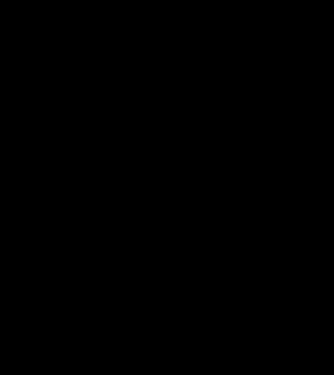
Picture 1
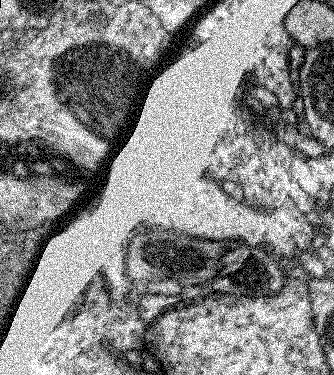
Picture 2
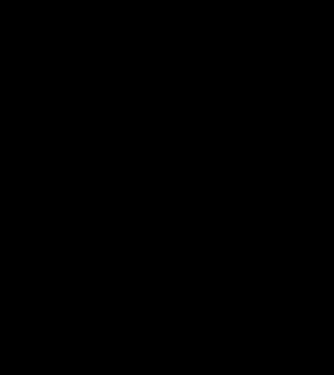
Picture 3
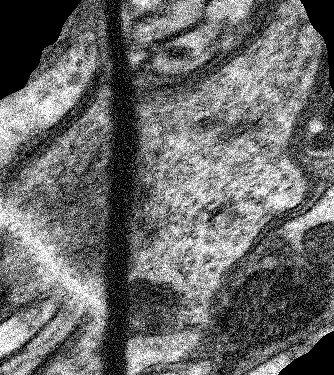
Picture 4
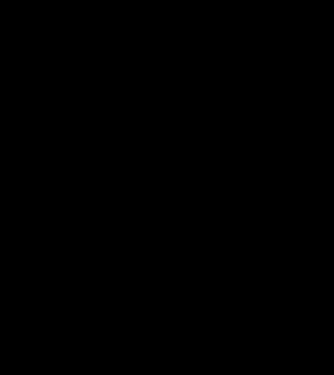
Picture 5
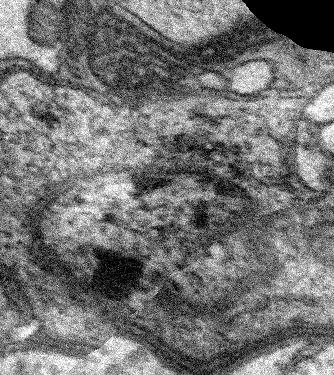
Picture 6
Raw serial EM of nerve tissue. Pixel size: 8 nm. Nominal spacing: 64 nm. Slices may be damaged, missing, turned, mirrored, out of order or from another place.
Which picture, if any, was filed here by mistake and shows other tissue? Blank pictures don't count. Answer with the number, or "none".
2

